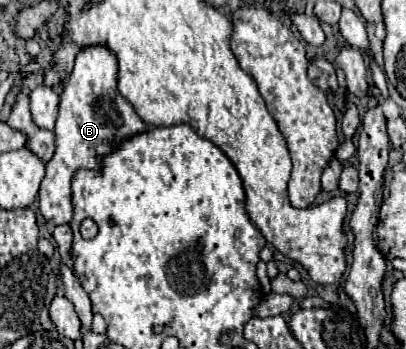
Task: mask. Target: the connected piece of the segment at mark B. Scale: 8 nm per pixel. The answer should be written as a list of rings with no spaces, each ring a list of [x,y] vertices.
[[[86,45],[76,55],[74,69],[68,77],[68,83],[60,95],[60,113],[56,119],[56,153],[46,163],[46,177],[40,185],[40,211],[46,217],[46,221],[54,225],[70,223],[72,219],[72,177],[80,169],[100,169],[100,159],[114,151],[120,143],[132,139],[136,133],[144,133],[148,125],[138,117],[138,113],[132,109],[128,99],[124,99],[116,87],[118,83],[118,61],[112,49],[108,45]]]

